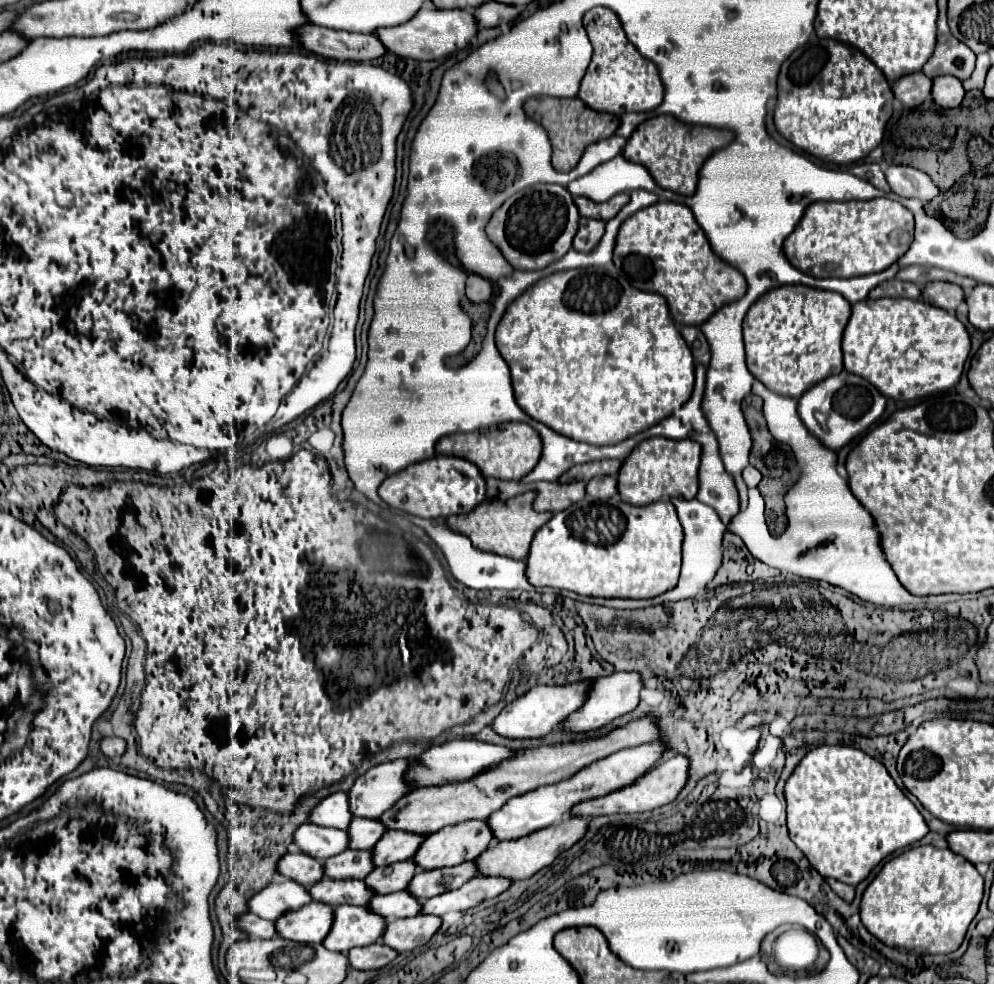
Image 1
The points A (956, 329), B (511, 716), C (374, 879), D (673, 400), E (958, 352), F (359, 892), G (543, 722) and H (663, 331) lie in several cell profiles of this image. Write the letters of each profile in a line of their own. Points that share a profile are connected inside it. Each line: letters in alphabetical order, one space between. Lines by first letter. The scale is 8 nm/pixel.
A E
B G
C
D H
F

